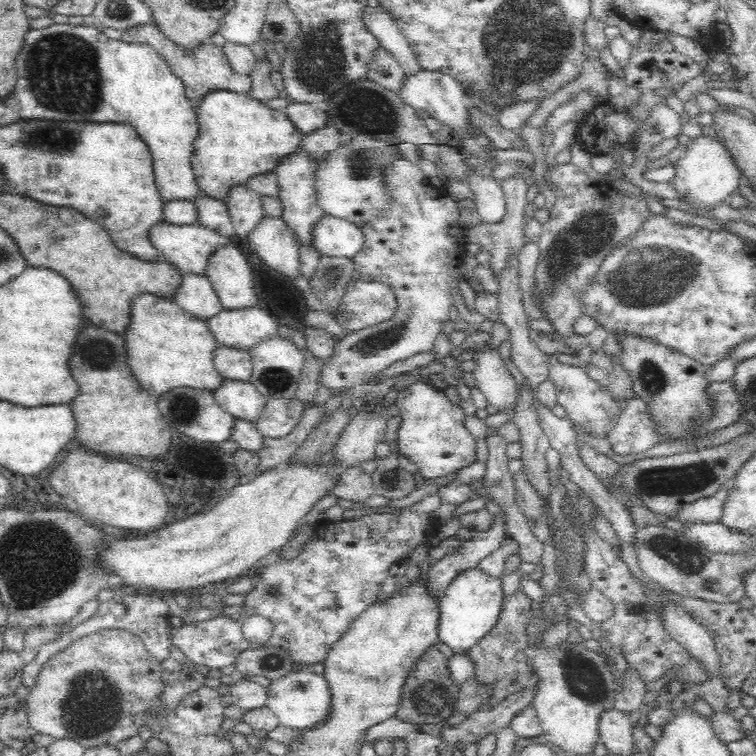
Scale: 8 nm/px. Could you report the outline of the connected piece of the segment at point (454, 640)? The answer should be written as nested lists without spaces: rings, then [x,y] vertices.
[[[474,568],[462,572],[440,599],[439,642],[452,648],[456,654],[468,653],[497,625],[505,595],[501,580]]]

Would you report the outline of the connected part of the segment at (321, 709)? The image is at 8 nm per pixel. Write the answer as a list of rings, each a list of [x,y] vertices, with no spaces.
[[[288,670],[267,686],[266,705],[278,718],[279,724],[298,733],[312,732],[332,720],[333,696],[327,678],[308,670]]]

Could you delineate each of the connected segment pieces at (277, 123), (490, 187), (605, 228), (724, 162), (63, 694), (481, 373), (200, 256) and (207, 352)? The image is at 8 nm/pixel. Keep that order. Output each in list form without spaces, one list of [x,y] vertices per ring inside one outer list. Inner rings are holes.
[[[216,90],[204,98],[196,111],[200,130],[191,165],[203,196],[224,201],[229,197],[232,189],[246,186],[247,182],[254,177],[274,173],[285,157],[300,151],[303,134],[285,111],[272,110],[266,104],[251,98],[250,95]]]
[[[476,173],[469,186],[482,224],[499,225],[506,216],[507,206],[500,183],[492,176]]]
[[[571,162],[550,170],[548,182],[554,186],[554,205],[549,208],[549,219],[541,224],[542,233],[535,241],[539,246],[539,261],[535,268],[535,286],[532,293],[535,304],[544,312],[544,316],[562,335],[568,335],[573,333],[572,324],[579,318],[572,292],[588,284],[590,276],[598,270],[598,264],[604,258],[604,254],[608,254],[612,246],[633,234],[640,222],[650,215],[650,202],[638,197],[625,196],[617,187],[607,183],[597,183]]]
[[[702,132],[698,136],[694,136],[688,142],[686,151],[674,165],[673,187],[678,194],[689,198],[686,201],[700,208],[710,209],[711,206],[722,203],[724,198],[731,195],[742,182],[741,172],[735,158],[728,147],[717,137],[717,134],[710,136],[710,134]]]
[[[100,629],[94,632],[90,632],[82,638],[77,638],[74,642],[70,642],[66,648],[56,652],[44,665],[44,668],[40,670],[38,680],[36,681],[36,686],[32,688],[30,694],[27,698],[25,707],[24,718],[26,718],[29,723],[30,728],[32,728],[37,734],[43,734],[50,736],[53,740],[68,739],[78,742],[84,749],[91,749],[94,747],[109,747],[115,746],[117,742],[121,740],[128,740],[128,738],[134,738],[138,736],[141,732],[141,728],[135,725],[135,717],[138,713],[143,711],[152,711],[154,708],[158,708],[163,704],[163,692],[165,689],[162,679],[160,679],[160,674],[164,669],[150,657],[150,653],[146,650],[142,639],[138,638],[135,634],[122,629]]]
[[[488,344],[480,348],[480,354],[472,352],[477,360],[477,367],[472,372],[475,386],[487,398],[489,404],[499,407],[500,411],[516,404],[517,387],[504,361],[494,346]]]
[[[167,221],[158,224],[150,233],[151,243],[161,252],[162,260],[174,265],[182,273],[206,275],[211,256],[220,249],[234,244],[232,237],[227,237],[198,224],[194,226],[178,226]]]
[[[141,294],[132,301],[130,328],[125,334],[126,360],[132,376],[150,395],[160,398],[174,389],[214,392],[225,379],[216,371],[213,356],[219,343],[207,321],[182,310],[173,300]]]

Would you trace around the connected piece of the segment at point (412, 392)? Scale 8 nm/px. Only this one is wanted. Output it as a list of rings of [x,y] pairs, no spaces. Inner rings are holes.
[[[409,380],[405,389],[399,392],[396,404],[403,419],[396,440],[398,447],[394,452],[416,464],[424,479],[434,482],[477,462],[475,438],[466,429],[467,416],[460,406],[448,401],[444,390],[431,387],[429,383]]]

